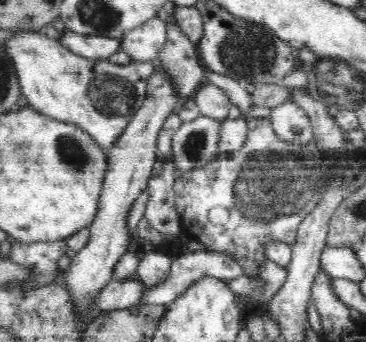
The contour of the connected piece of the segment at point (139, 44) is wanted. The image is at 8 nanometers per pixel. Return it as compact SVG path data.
M155 17L143 27L128 32L120 42L122 51L136 62L156 62L163 44L167 40L167 25L160 17Z

